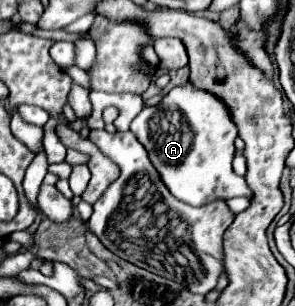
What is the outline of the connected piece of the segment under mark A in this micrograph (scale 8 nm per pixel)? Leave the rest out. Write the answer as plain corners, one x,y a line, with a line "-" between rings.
189,83
173,87
159,105
145,107
139,117
133,119
131,131
147,149
153,167
175,199
201,207
223,197
249,197
245,179
231,169
237,127
233,127
229,111
217,97
193,89

